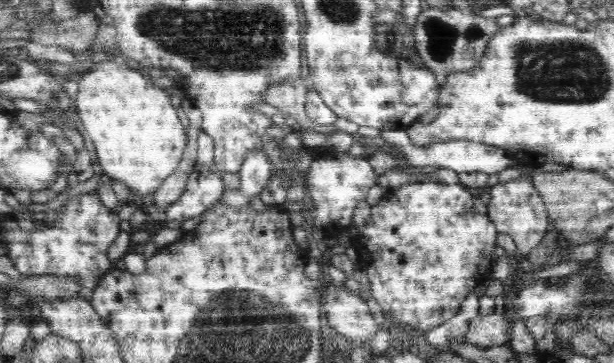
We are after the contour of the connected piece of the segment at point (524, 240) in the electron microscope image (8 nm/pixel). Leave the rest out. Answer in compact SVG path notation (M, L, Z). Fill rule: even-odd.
M529 177L520 178L506 184L497 184L490 190L492 201L488 206L488 216L498 232L508 234L517 246L520 258L527 259L530 250L535 248L546 234L549 225L548 211L539 192Z

